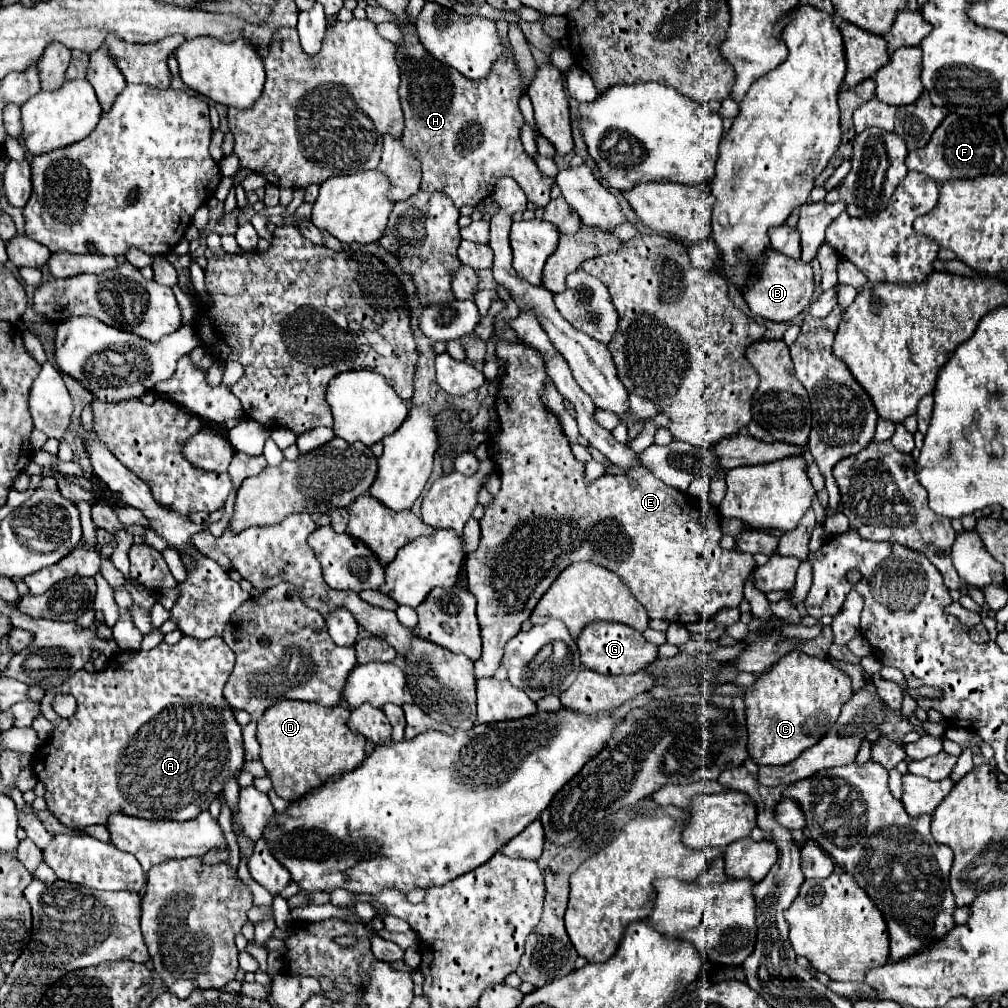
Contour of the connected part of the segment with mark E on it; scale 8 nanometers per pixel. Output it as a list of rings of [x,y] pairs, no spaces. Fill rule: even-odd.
[[[497,342],[497,358],[507,362],[507,370],[495,398],[501,434],[495,436],[495,440],[489,440],[489,448],[501,472],[501,490],[485,508],[485,516],[479,522],[479,548],[465,558],[465,574],[469,592],[477,598],[477,618],[483,640],[483,654],[475,660],[475,678],[479,680],[495,674],[505,642],[519,632],[521,624],[529,618],[531,610],[559,572],[573,562],[593,560],[595,564],[615,572],[635,600],[643,604],[649,618],[693,624],[711,620],[721,608],[739,606],[743,600],[743,584],[753,572],[755,560],[749,554],[737,550],[729,552],[719,546],[719,512],[715,512],[707,502],[703,502],[701,508],[701,502],[695,496],[687,494],[685,498],[685,494],[665,486],[665,482],[655,478],[647,468],[637,468],[619,476],[603,474],[599,480],[585,486],[583,462],[575,460],[567,438],[561,434],[559,420],[551,416],[541,400],[543,388],[551,382],[545,374],[543,358],[521,342]]]

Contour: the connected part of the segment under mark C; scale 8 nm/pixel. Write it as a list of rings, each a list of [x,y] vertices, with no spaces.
[[[791,652],[781,658],[781,662],[773,664],[751,686],[747,686],[743,694],[751,760],[759,766],[783,766],[793,762],[803,750],[815,746],[833,728],[833,722],[839,718],[839,710],[849,700],[849,694],[853,694],[851,678],[829,660],[819,660],[803,652]]]

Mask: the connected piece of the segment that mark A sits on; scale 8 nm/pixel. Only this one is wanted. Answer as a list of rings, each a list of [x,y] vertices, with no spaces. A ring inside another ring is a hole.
[[[183,636],[175,646],[169,646],[165,642],[161,642],[157,648],[149,650],[149,652],[121,652],[115,658],[111,658],[111,662],[107,664],[105,670],[101,672],[87,672],[87,670],[79,670],[77,674],[73,674],[71,678],[67,678],[61,686],[55,686],[51,690],[45,690],[45,696],[41,700],[41,714],[55,726],[53,736],[47,744],[43,744],[35,754],[33,754],[33,762],[31,768],[37,776],[37,780],[45,786],[45,802],[47,802],[47,810],[63,824],[69,828],[85,828],[91,824],[103,824],[107,822],[109,814],[113,812],[123,812],[129,816],[139,816],[139,818],[151,818],[151,820],[193,820],[197,814],[201,814],[203,810],[209,808],[209,804],[217,798],[217,794],[223,790],[225,778],[227,776],[237,776],[241,770],[241,764],[245,760],[243,756],[243,738],[241,738],[241,726],[237,724],[231,706],[225,702],[223,698],[223,686],[231,674],[235,666],[235,654],[229,650],[229,646],[223,642],[223,638],[213,636],[207,640],[197,640],[191,636]],[[57,694],[73,694],[77,698],[77,712],[63,720],[55,714],[51,702]]]

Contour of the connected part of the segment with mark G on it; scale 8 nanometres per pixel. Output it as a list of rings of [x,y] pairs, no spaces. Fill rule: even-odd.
[[[593,622],[593,626],[587,626],[579,638],[577,648],[581,654],[581,666],[599,674],[633,674],[649,666],[653,660],[657,660],[657,646],[647,642],[641,632],[613,624],[613,622]]]

